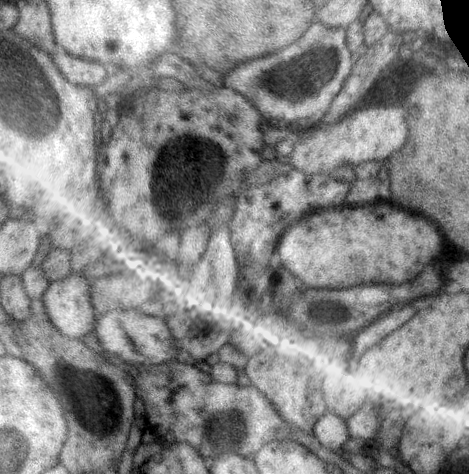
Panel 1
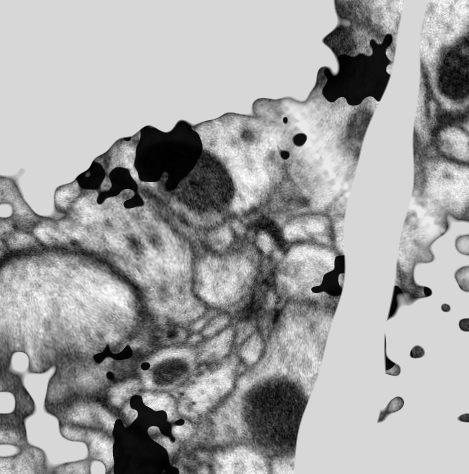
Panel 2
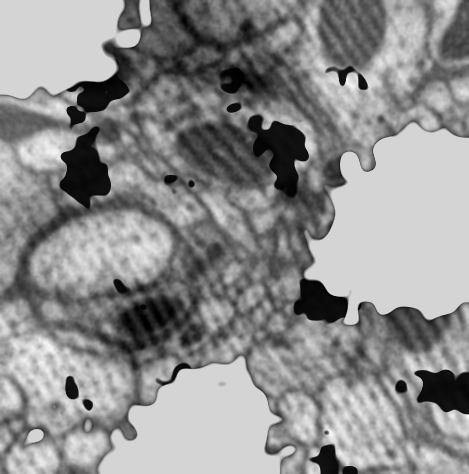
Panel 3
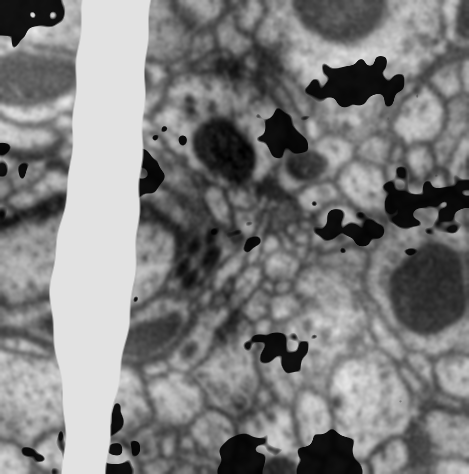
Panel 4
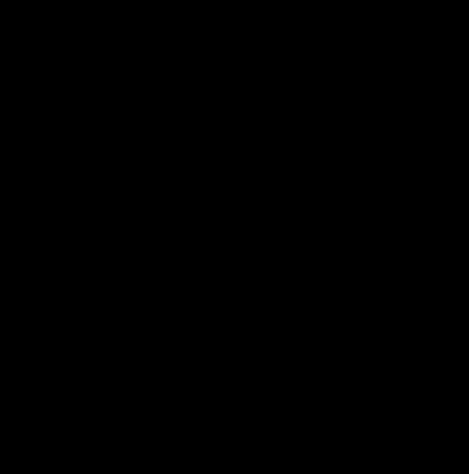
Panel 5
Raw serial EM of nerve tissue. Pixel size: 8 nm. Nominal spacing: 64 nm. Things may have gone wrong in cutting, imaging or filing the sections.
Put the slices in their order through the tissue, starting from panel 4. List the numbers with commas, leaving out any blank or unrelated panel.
4, 3, 1, 2

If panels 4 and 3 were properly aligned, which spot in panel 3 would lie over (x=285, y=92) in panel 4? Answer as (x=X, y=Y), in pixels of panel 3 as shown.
(x=313, y=108)

